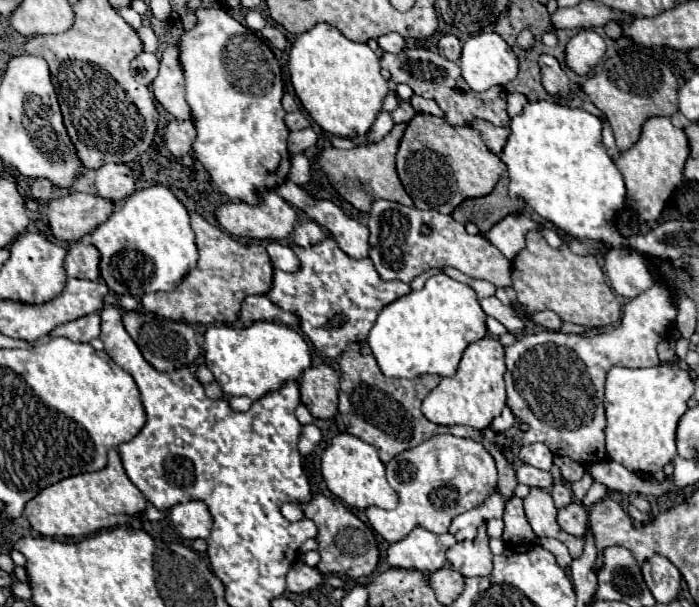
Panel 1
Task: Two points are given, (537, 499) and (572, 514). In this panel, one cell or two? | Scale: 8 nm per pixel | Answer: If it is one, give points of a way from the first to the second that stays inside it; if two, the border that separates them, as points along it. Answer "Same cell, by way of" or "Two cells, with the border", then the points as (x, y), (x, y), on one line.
Two cells, with the border (558, 510), (557, 523), (559, 524), (559, 527), (561, 527), (561, 529), (563, 529), (565, 533), (573, 535), (573, 537), (584, 536)

